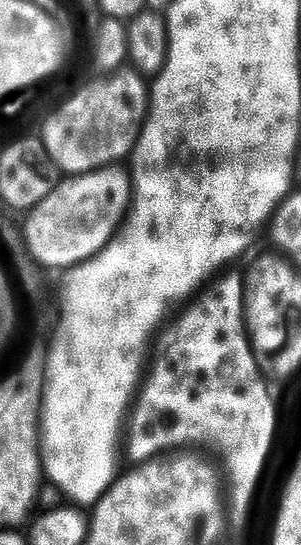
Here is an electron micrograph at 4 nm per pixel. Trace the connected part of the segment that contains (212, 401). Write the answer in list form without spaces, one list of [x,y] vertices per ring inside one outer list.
[[[229,272],[219,275],[205,291],[195,295],[186,306],[190,308],[183,307],[183,312],[157,333],[144,383],[128,416],[128,431],[124,440],[130,443],[131,458],[138,460],[134,462],[153,461],[161,457],[158,456],[161,452],[180,447],[189,436],[195,436],[204,447],[223,453],[233,487],[234,512],[239,519],[246,512],[254,482],[269,448],[274,414],[268,392],[254,369],[250,334],[247,331],[246,282],[242,272]]]

